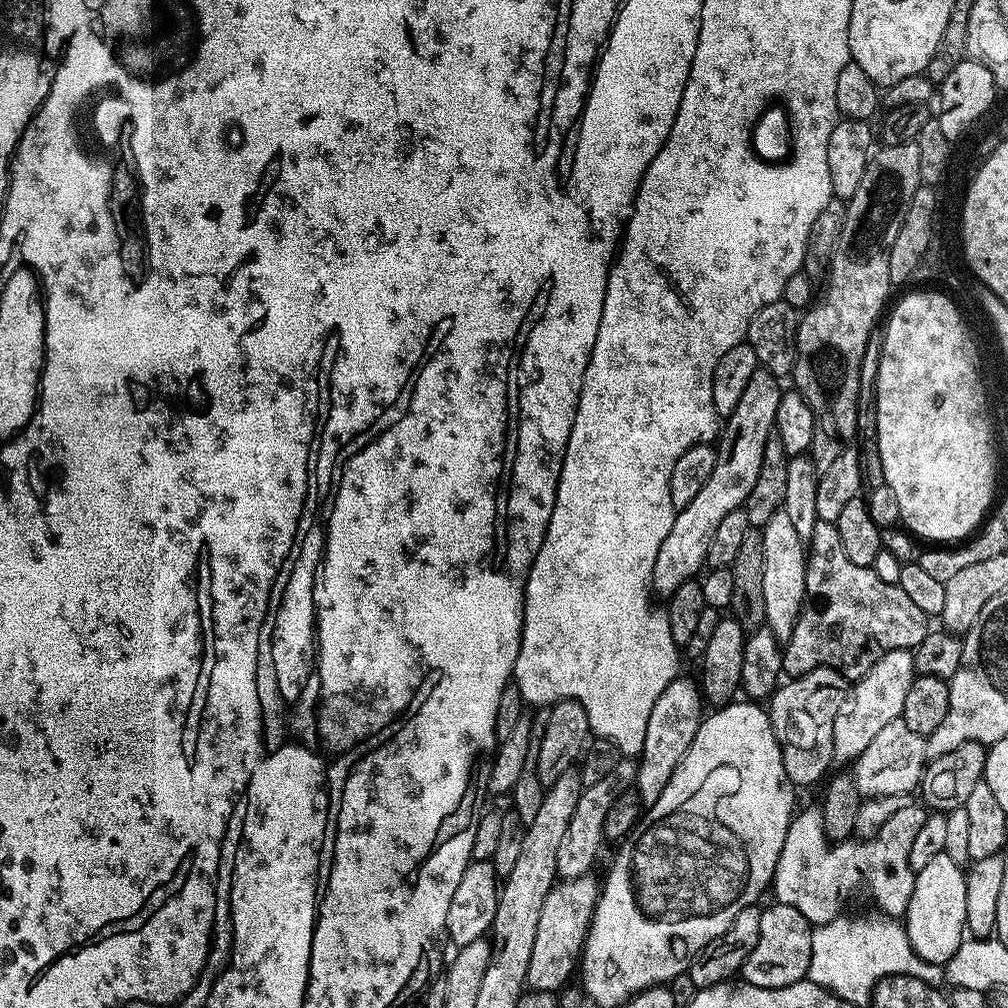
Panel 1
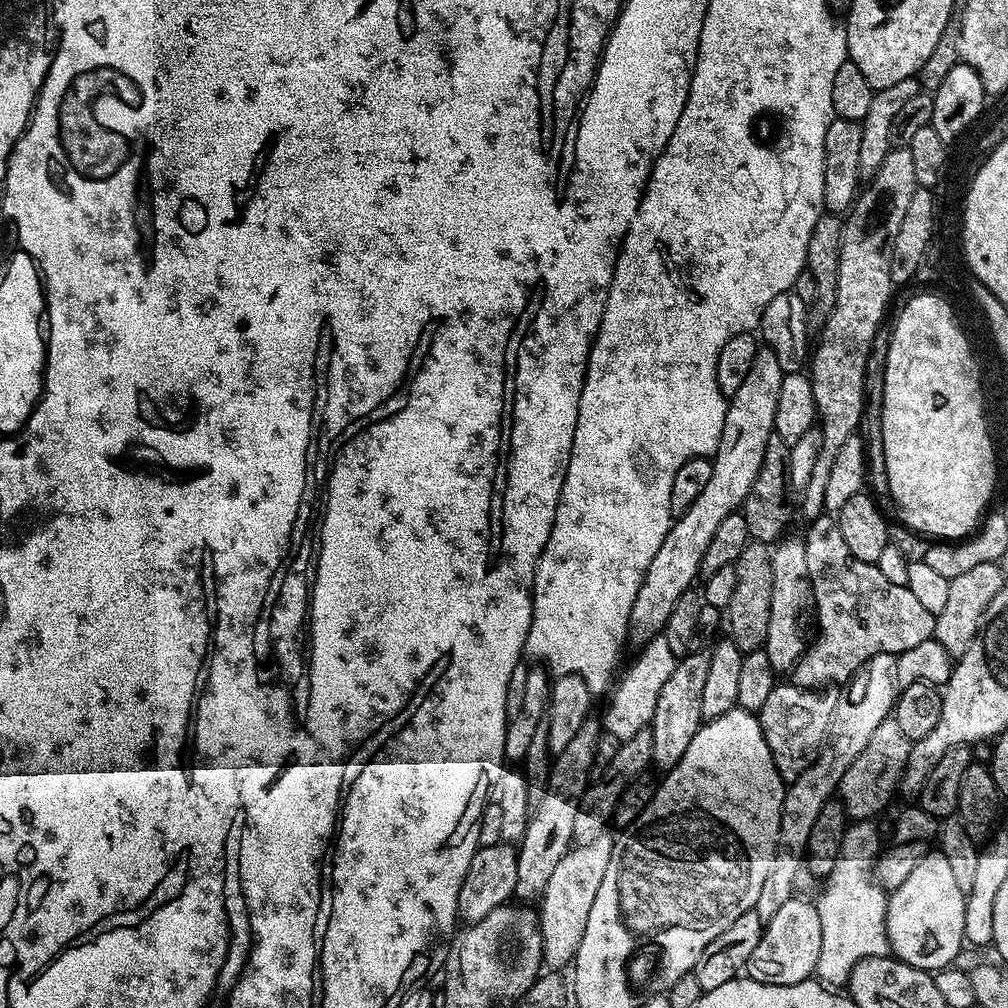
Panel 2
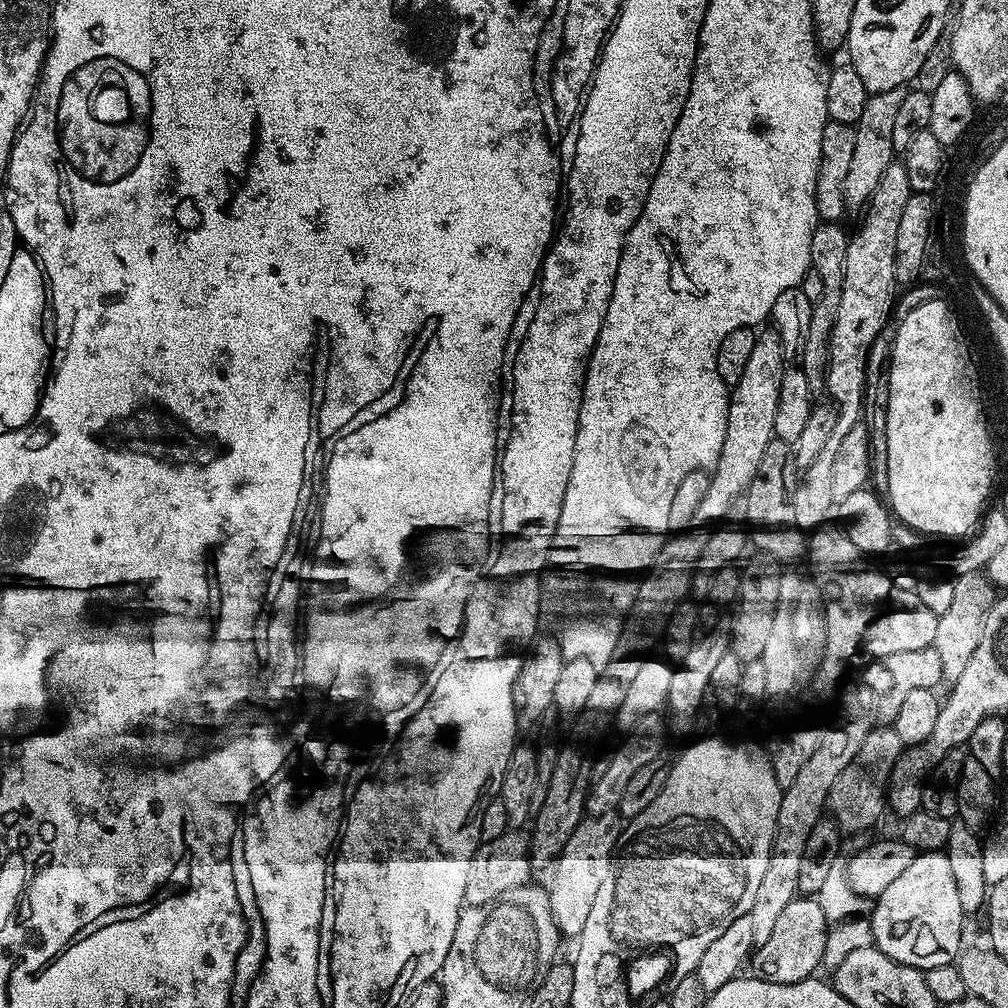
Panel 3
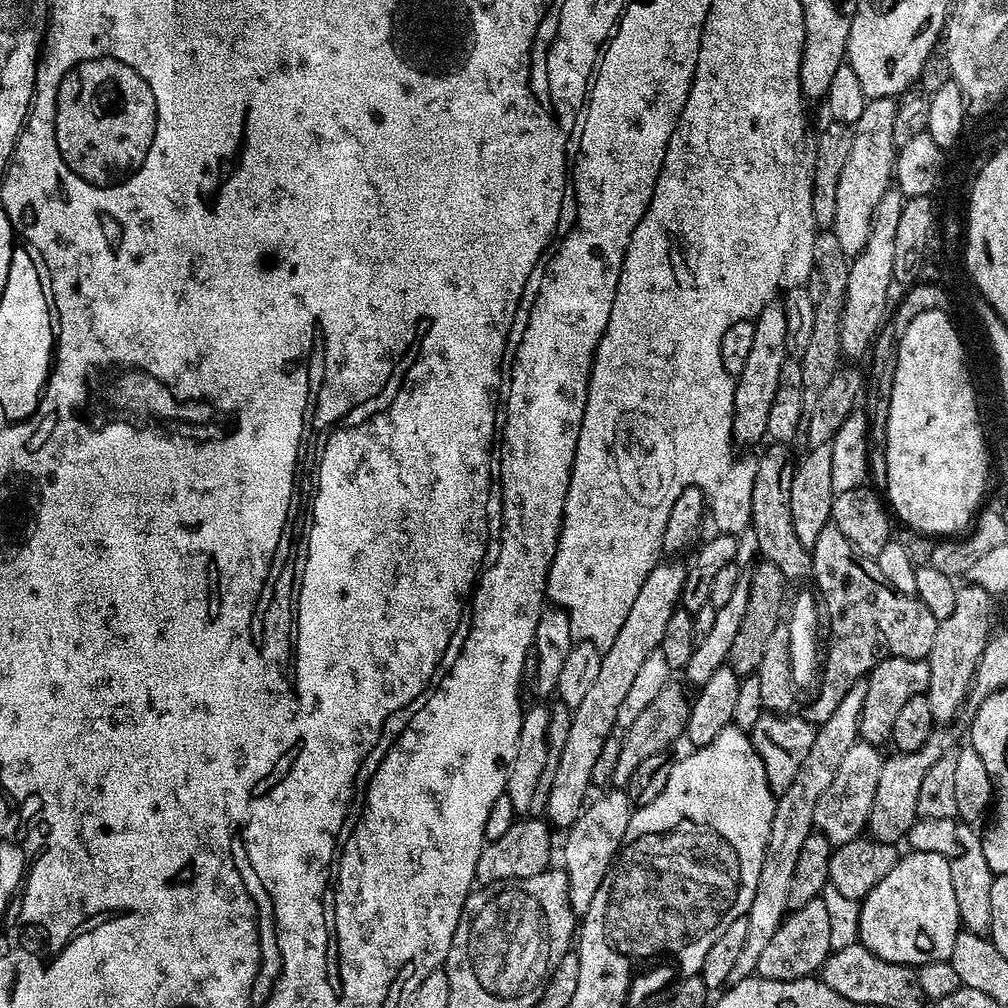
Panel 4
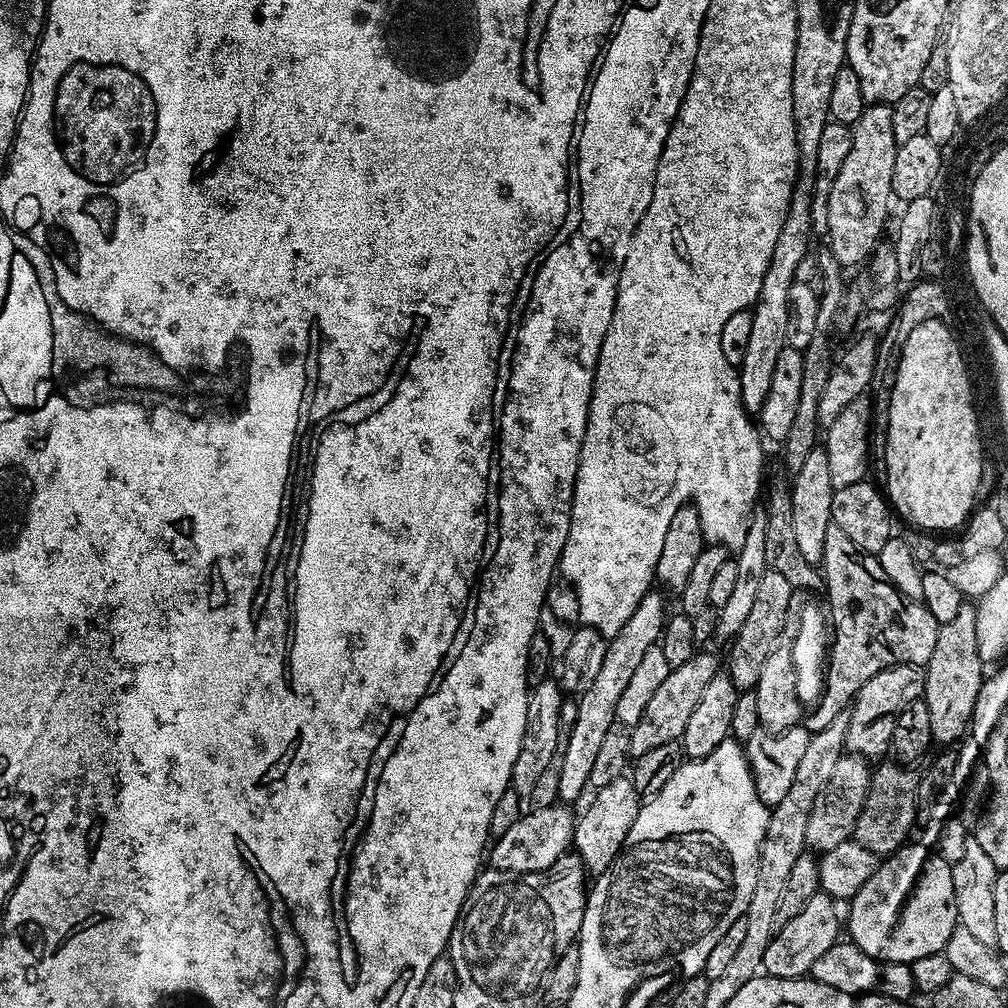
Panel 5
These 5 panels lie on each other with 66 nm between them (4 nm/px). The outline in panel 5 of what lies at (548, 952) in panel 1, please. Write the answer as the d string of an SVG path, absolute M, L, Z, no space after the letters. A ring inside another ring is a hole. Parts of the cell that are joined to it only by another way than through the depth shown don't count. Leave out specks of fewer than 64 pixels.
M621 775L610 782L608 786L595 789L592 801L584 813L579 813L572 829L572 844L575 855L589 873L599 874L605 872L614 862L614 858L624 847L624 839L630 834L630 826L634 826L634 818L638 818L638 810L642 803L642 797L636 791L631 779L627 775Z

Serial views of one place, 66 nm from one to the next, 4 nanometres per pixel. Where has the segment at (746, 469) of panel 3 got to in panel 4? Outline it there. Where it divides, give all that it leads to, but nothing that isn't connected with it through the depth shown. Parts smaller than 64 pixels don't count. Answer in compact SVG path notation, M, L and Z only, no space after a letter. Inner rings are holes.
M773 302L756 315L750 354L746 357L746 366L742 366L742 374L736 380L732 439L737 445L756 444L767 437L770 406L774 406L774 394L778 394L782 366L787 359L789 354L786 346L786 310L783 303Z

